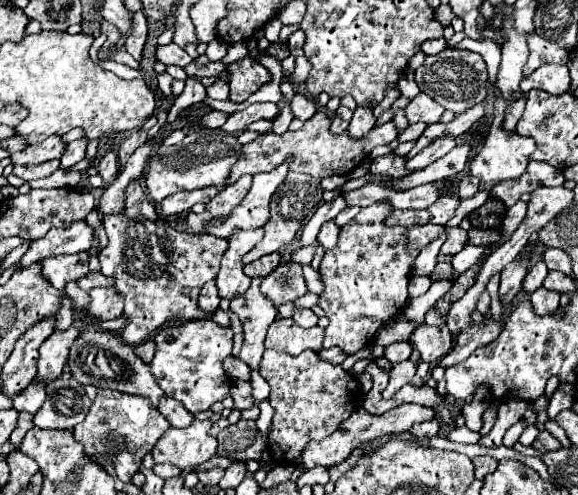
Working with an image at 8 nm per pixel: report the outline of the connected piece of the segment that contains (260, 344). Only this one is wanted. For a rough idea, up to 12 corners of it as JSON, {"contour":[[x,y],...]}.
{"contour":[[260,277],[230,301],[244,325],[238,359],[258,371],[278,309],[260,293]]}

